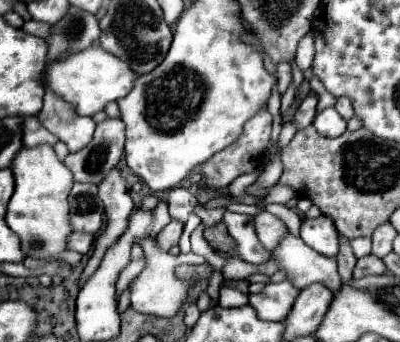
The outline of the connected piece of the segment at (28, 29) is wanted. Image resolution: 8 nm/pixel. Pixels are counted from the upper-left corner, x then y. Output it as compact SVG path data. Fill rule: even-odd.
M25 21L23 23L23 27L21 27L25 33L29 33L29 35L35 35L35 37L47 37L47 33L49 33L49 29L51 29L51 25L43 25L43 23L39 23L39 21Z

